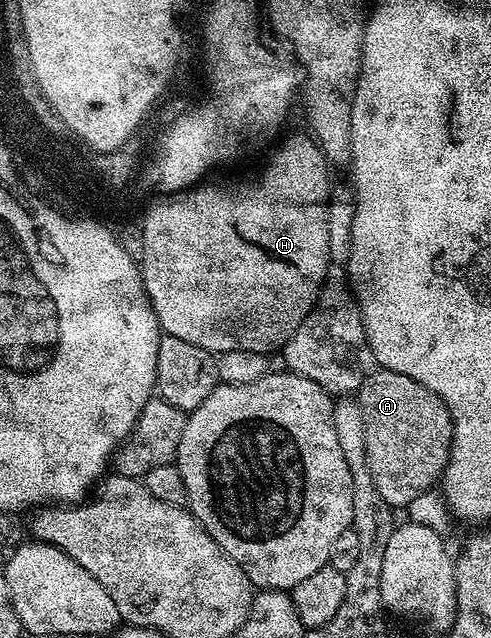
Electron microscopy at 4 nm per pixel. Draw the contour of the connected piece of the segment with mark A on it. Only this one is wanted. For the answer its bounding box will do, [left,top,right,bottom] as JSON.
[355,367,453,507]

